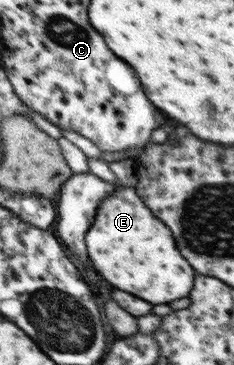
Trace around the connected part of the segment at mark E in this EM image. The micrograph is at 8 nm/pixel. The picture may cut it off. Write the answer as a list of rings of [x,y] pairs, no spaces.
[[[118,186],[99,204],[96,220],[85,234],[85,240],[94,268],[112,286],[150,304],[168,304],[186,298],[194,286],[196,272],[180,256],[172,232],[152,216],[135,187]]]

